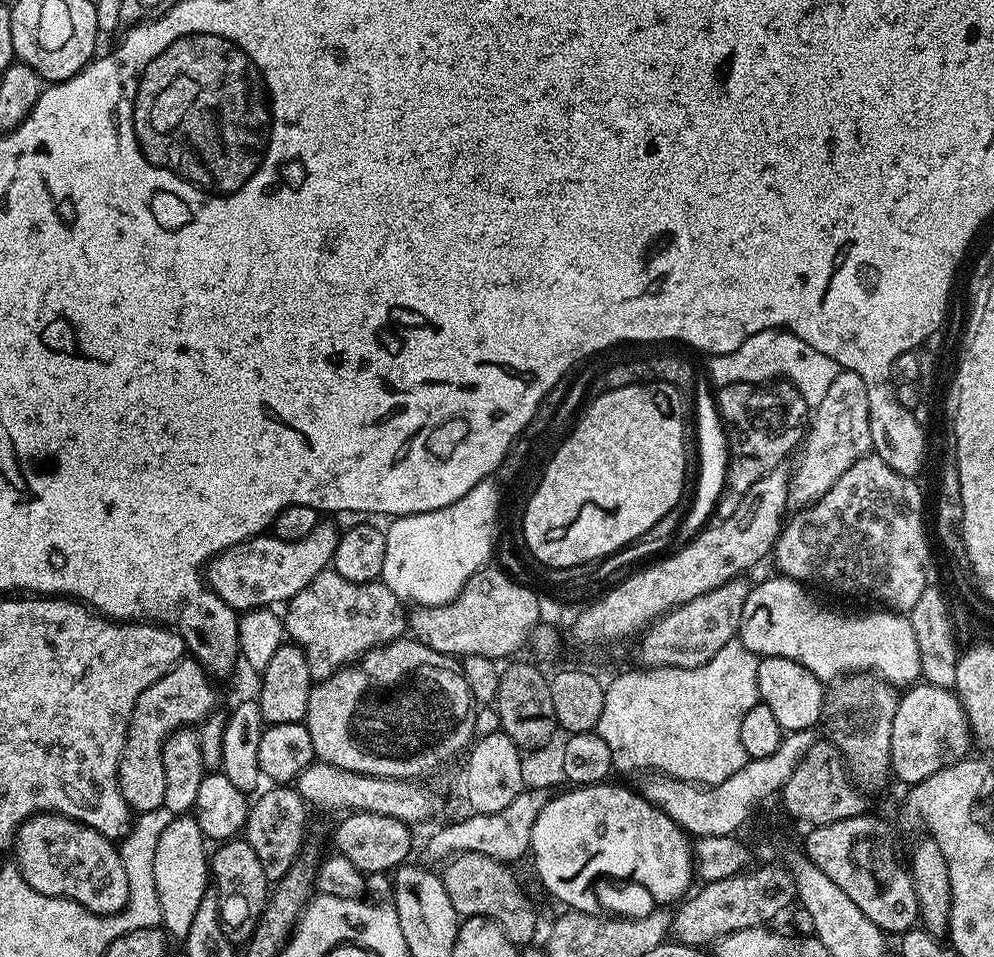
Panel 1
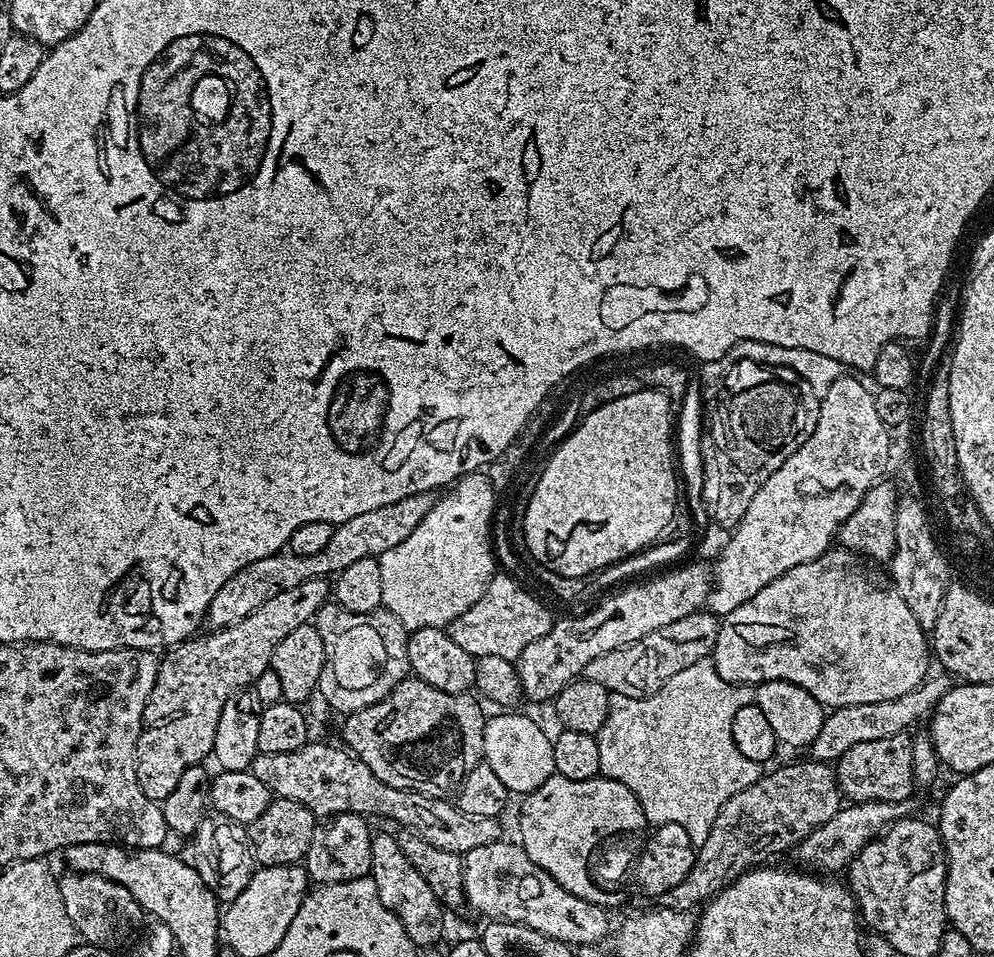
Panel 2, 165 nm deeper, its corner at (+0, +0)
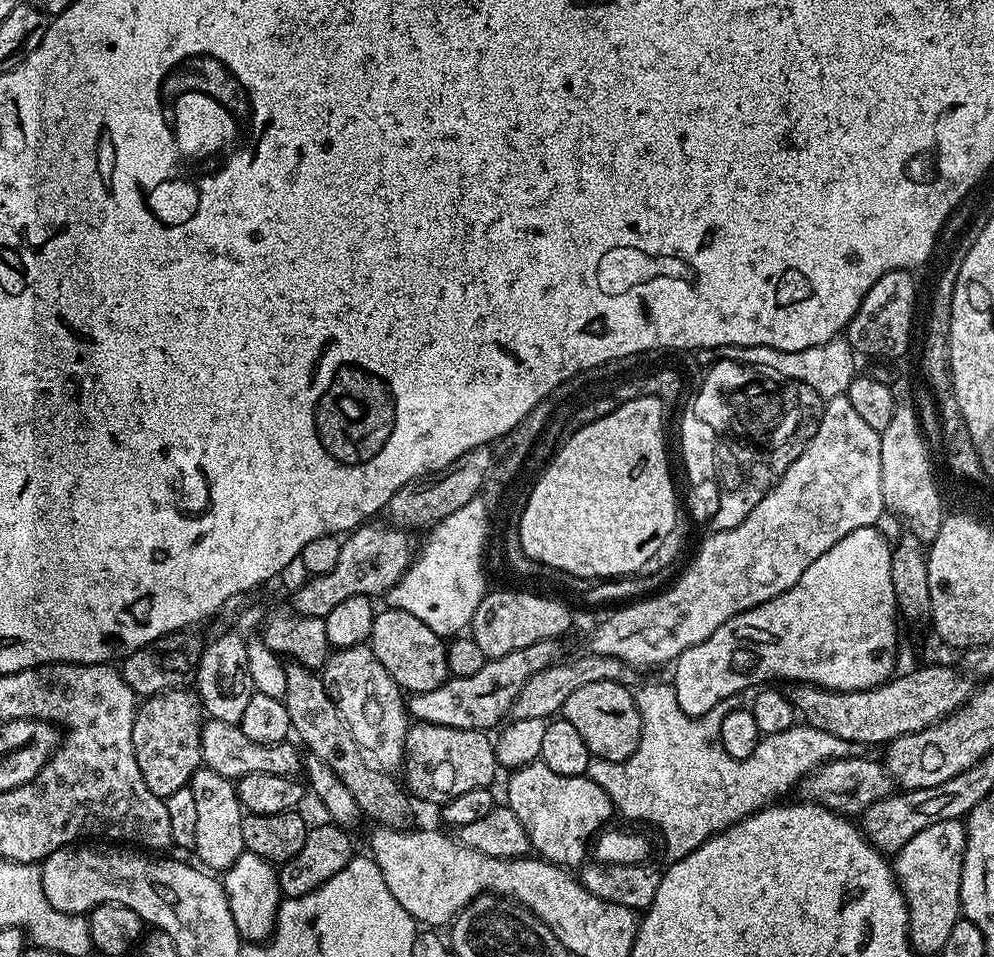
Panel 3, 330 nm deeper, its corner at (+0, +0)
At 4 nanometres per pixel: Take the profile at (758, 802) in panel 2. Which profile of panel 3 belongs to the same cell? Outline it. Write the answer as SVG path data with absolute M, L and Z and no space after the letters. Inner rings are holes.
M849 754L841 760L834 760L814 769L809 776L799 781L799 790L805 801L821 804L842 816L856 818L867 808L874 806L874 802L882 802L882 798L893 795L894 781L879 759L867 760L864 756Z

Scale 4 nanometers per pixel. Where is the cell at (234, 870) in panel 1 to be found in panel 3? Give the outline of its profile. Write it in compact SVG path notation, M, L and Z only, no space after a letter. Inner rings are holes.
M201 766L189 780L189 788L197 803L197 837L193 853L197 854L199 858L197 861L205 869L225 872L244 853L242 842L244 811L236 797L235 783L227 776Z

